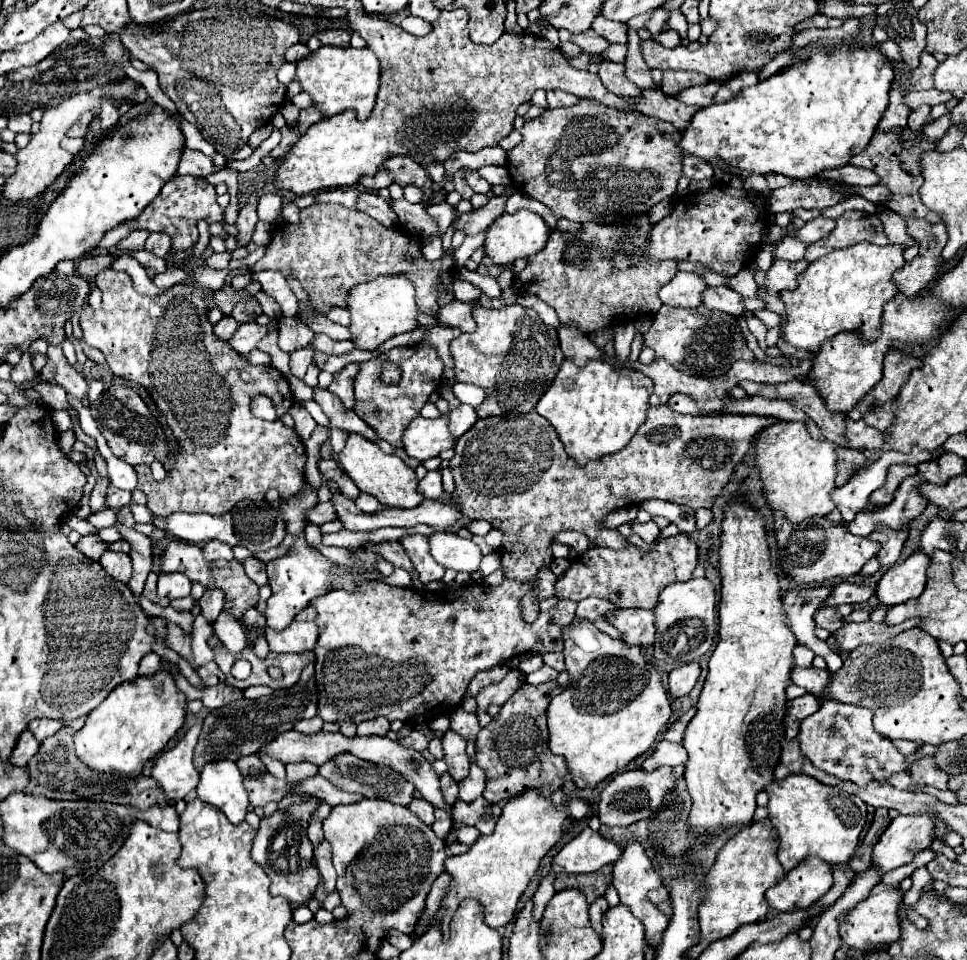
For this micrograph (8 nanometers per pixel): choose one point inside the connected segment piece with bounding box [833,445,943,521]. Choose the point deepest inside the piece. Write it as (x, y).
(851, 498)

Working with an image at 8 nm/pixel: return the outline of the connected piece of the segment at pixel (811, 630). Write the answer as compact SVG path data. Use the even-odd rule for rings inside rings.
M831 583L793 587L783 595L783 603L785 613L789 615L789 627L795 633L797 641L809 647L815 655L821 655L827 661L827 669L831 673L837 673L843 663L837 653L829 651L829 647L815 637L815 623L813 623L813 613L825 605L831 591L833 591Z

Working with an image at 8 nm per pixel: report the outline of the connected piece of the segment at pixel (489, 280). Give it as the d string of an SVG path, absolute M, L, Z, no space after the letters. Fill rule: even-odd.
M465 267L458 268L454 271L453 278L471 282L479 287L481 291L490 298L499 298L503 291L498 285L496 278L481 275L477 271L470 271Z

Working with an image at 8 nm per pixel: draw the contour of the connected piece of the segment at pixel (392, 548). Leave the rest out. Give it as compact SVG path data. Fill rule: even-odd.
M383 541L383 543L365 543L365 547L377 547L377 551L381 551L385 561L391 561L395 567L401 567L405 571L409 571L411 575L417 573L413 561L409 559L409 555L405 553L403 545L399 541Z

